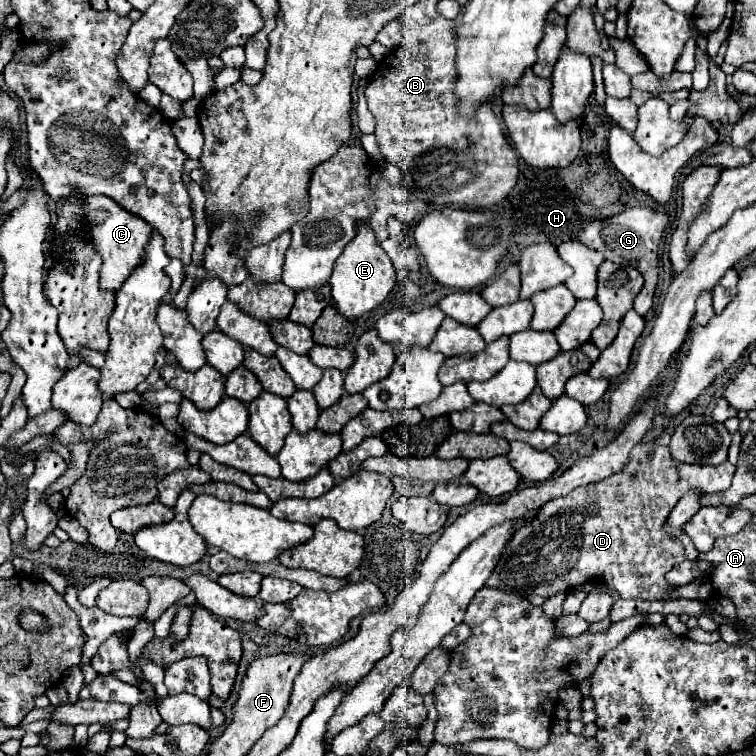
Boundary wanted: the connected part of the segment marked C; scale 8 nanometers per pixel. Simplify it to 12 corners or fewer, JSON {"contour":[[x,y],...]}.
{"contour":[[108,196],[86,198],[84,236],[102,256],[100,288],[120,290],[152,230]]}

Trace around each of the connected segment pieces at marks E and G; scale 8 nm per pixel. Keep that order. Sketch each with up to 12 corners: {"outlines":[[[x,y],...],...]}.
{"outlines":[[[366,224],[336,260],[336,310],[360,318],[384,302],[396,272]],[[626,208],[590,222],[580,242],[606,260],[634,266],[642,316],[658,284],[658,244],[668,216]]]}

